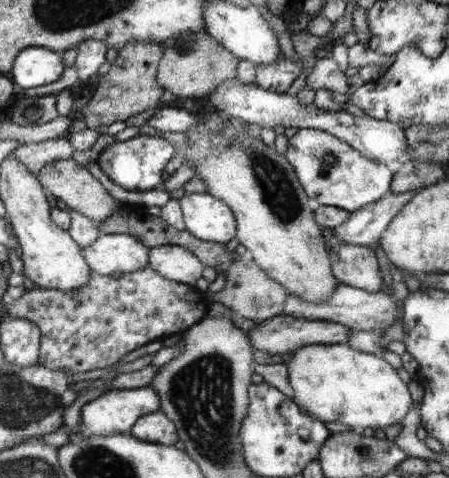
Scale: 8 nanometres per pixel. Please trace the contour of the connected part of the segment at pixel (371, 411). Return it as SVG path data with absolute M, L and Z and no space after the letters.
M322 344L300 347L291 353L288 364L288 379L295 389L293 399L316 419L323 422L344 423L355 430L374 429L382 431L390 425L401 423L404 416L413 405L412 397L408 391L408 384L399 376L398 370L390 366L381 356L370 352L361 352L346 344Z

